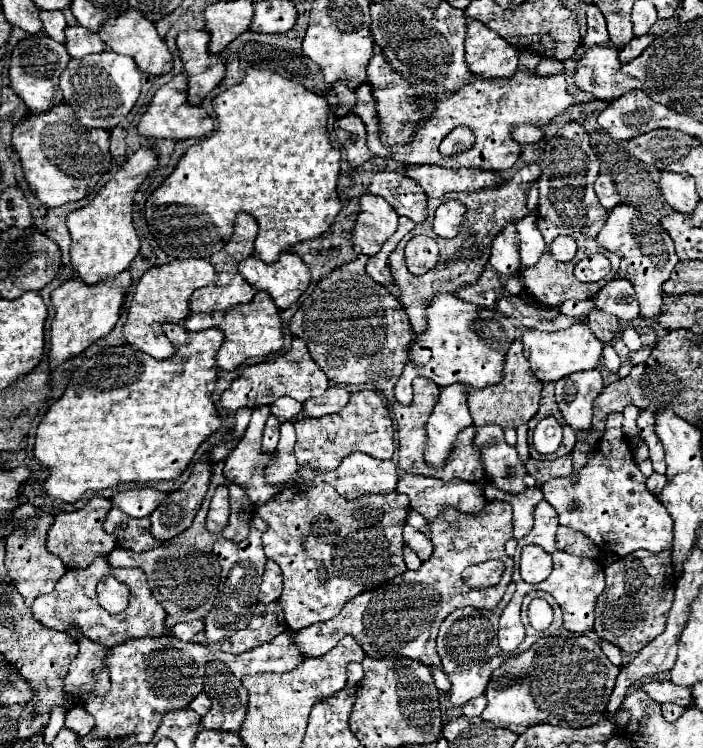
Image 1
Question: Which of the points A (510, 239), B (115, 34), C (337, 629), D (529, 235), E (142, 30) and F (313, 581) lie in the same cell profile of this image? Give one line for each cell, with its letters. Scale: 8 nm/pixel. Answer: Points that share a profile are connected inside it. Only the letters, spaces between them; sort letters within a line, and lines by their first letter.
A
B E
C
D
F

